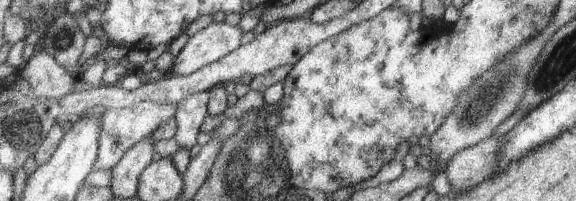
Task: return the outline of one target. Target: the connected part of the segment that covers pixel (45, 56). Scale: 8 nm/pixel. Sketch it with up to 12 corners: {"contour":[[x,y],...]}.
{"contour":[[41,46],[18,71],[56,100],[81,86]]}

